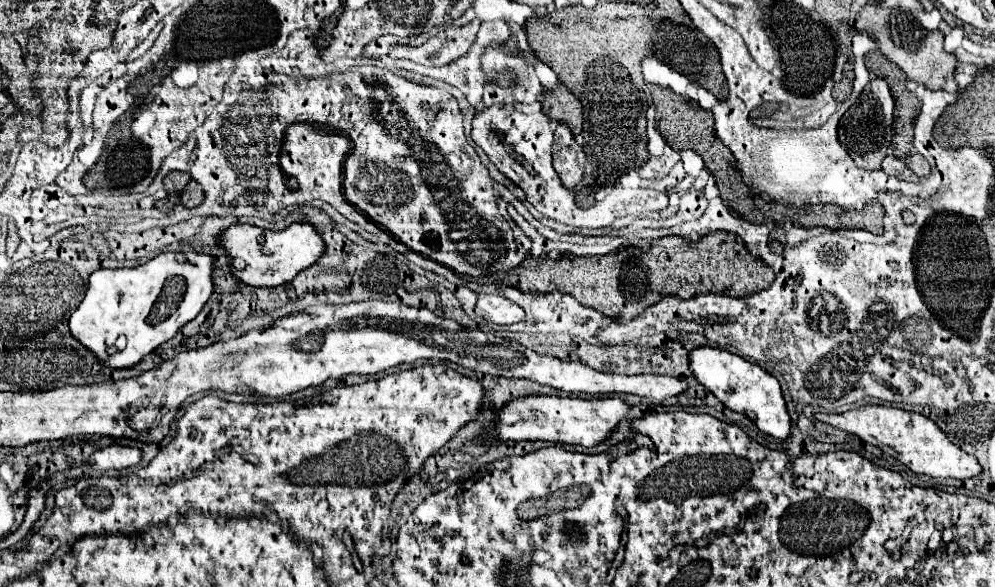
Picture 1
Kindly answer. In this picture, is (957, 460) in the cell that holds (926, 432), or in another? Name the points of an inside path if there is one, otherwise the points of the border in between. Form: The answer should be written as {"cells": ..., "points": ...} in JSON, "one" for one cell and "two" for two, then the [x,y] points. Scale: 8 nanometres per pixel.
{"cells":"one","points":[[940,445]]}

